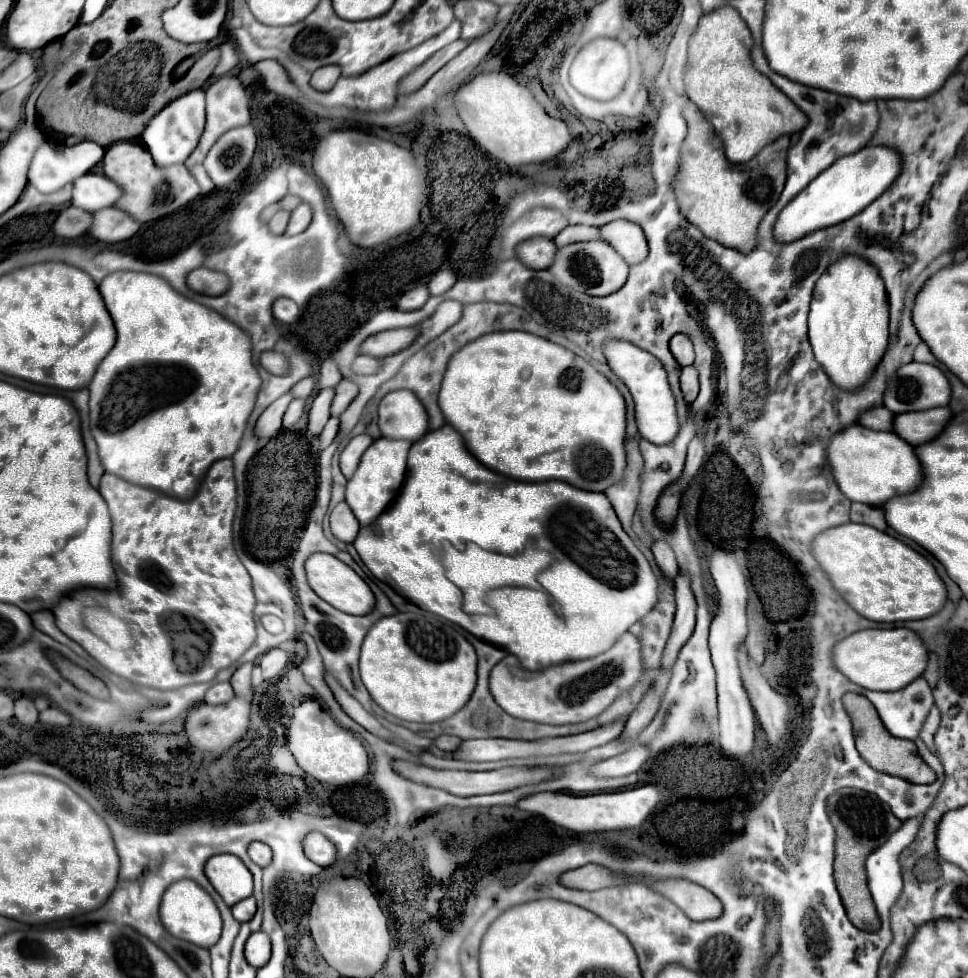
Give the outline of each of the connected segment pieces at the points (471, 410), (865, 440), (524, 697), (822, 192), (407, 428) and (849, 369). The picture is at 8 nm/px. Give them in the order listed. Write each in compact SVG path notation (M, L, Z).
M515 330L493 332L493 334L485 334L485 336L469 342L467 346L463 346L459 352L455 352L455 356L451 356L451 360L447 364L447 372L443 376L443 384L441 384L441 392L439 392L439 406L441 406L441 412L447 420L447 424L455 426L455 430L459 430L459 434L463 436L467 450L471 450L471 454L475 454L475 458L479 458L479 462L483 462L489 470L507 474L507 478L525 480L525 482L563 480L581 490L605 492L609 486L617 484L625 474L627 454L625 454L623 442L625 442L625 430L627 430L627 408L625 408L625 400L623 400L621 392L601 372L597 372L591 364L587 364L587 360L583 360L581 356L573 354L571 350L567 350L555 342L549 342L545 338L539 338L535 334L515 332Z
M855 424L831 438L827 456L833 466L835 482L853 502L883 506L887 500L899 494L911 494L923 484L923 470L915 456L915 448L903 442L895 432L875 432Z
M623 634L619 644L599 654L597 658L583 662L567 662L563 666L551 666L551 670L529 672L519 666L519 660L507 654L489 676L489 688L495 702L513 718L531 720L539 724L579 724L597 718L607 710L621 694L631 692L645 672L641 642L633 634Z
M865 146L851 156L839 158L825 172L821 172L797 198L793 198L787 208L781 210L775 224L775 238L781 242L799 240L813 230L835 226L859 214L899 178L901 170L903 158L895 148L889 146Z
M411 390L389 392L379 404L379 430L383 438L417 442L429 430L429 416Z
M855 256L841 258L839 262L833 262L817 280L809 312L809 342L815 350L815 360L821 364L821 368L835 386L839 386L845 392L853 392L869 382L889 344L887 292L883 280L879 278L879 272L875 272L875 268L869 262L863 262L863 258Z

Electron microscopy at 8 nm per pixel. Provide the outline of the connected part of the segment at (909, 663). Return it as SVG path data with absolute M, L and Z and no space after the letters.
M889 628L889 630L859 630L833 648L833 662L839 672L843 672L851 682L867 688L867 690L883 690L895 692L915 678L919 678L929 662L929 652L919 638L909 628Z

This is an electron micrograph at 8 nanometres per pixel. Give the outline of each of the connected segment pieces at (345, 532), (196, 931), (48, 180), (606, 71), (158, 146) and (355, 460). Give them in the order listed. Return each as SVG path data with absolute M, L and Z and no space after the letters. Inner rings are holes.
M341 502L331 512L331 532L343 542L353 542L359 534L359 522L347 502Z
M179 880L175 884L171 884L165 894L163 894L163 902L159 908L161 914L161 922L167 928L169 934L173 934L175 938L187 940L195 946L201 948L211 948L219 936L221 936L221 914L213 902L213 898L201 888L197 886L197 882L193 880Z
M43 142L35 156L33 156L33 162L29 166L29 184L33 184L39 192L43 194L51 194L51 192L57 192L61 190L65 184L71 184L75 178L87 174L101 158L103 158L105 150L95 144L95 142L79 142L79 144L73 144L73 146L63 146L63 144L49 144L49 142Z
M597 38L597 40L591 40L589 44L585 44L581 48L581 52L575 56L571 70L569 70L569 80L571 80L571 86L577 92L581 92L583 96L605 102L605 100L617 98L623 92L629 72L631 72L631 64L629 64L627 48L619 40Z
M193 90L169 102L159 114L155 114L155 118L149 120L141 140L149 148L155 160L155 166L163 168L163 166L173 166L173 164L183 164L189 158L189 154L197 148L203 130L205 130L205 92Z
M359 434L355 438L351 438L351 442L345 446L345 450L341 452L341 472L345 478L351 478L361 462L361 456L363 452L373 444L373 438L367 436L367 434Z

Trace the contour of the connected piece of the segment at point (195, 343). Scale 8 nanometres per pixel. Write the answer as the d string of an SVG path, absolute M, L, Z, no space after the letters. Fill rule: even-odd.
M113 272L107 278L103 278L103 282L99 284L99 292L105 300L105 306L115 322L115 330L117 330L117 344L111 348L111 352L103 358L103 362L99 364L91 384L89 384L89 408L91 408L91 434L99 446L99 458L101 464L105 468L105 472L111 472L131 484L137 486L145 486L151 490L159 490L167 496L175 496L179 500L189 500L197 494L201 480L205 478L209 466L221 458L231 458L239 446L241 446L241 438L243 432L247 428L249 416L255 408L257 402L257 394L261 388L261 376L253 364L253 354L251 354L251 338L249 334L239 328L235 322L231 322L229 318L221 316L219 312L175 292L167 280L163 280L161 276L155 274L145 274L145 272Z

